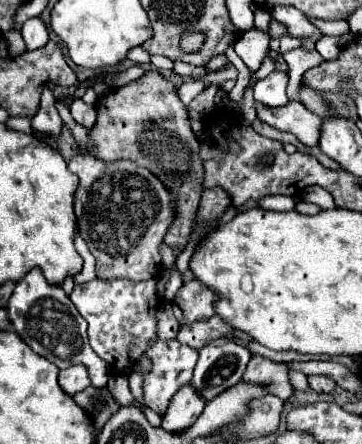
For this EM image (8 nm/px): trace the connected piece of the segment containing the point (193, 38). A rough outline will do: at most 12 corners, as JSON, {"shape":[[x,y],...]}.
{"shape":[[184,33],[182,49],[188,53],[202,47],[200,33]]}

